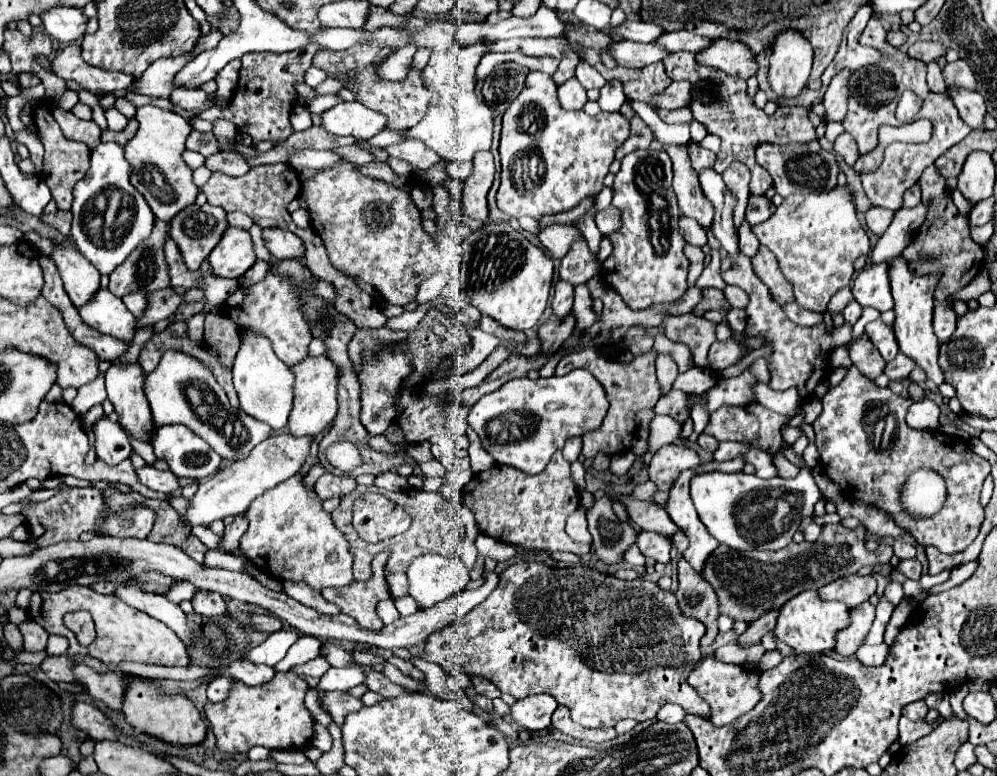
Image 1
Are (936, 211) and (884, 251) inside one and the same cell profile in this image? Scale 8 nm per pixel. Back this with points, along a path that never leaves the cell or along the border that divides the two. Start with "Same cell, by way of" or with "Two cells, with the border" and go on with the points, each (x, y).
Two cells, with the border (903, 254), (909, 243), (917, 236), (917, 231), (925, 220), (926, 207), (921, 204)

